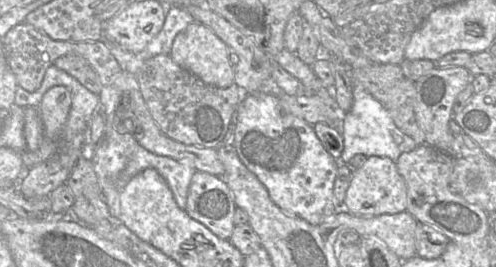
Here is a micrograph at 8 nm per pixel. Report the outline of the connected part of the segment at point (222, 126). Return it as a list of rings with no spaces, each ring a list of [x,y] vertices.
[[[169,54],[148,59],[135,76],[149,112],[160,130],[169,138],[187,145],[221,147],[246,94],[234,84],[220,88],[205,83],[177,65]]]

